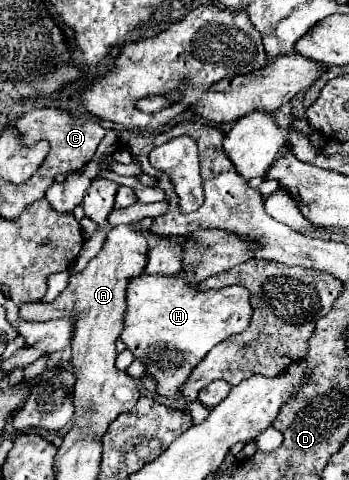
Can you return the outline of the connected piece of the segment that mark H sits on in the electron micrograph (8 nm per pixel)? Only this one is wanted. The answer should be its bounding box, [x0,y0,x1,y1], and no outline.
[120,270,252,424]

